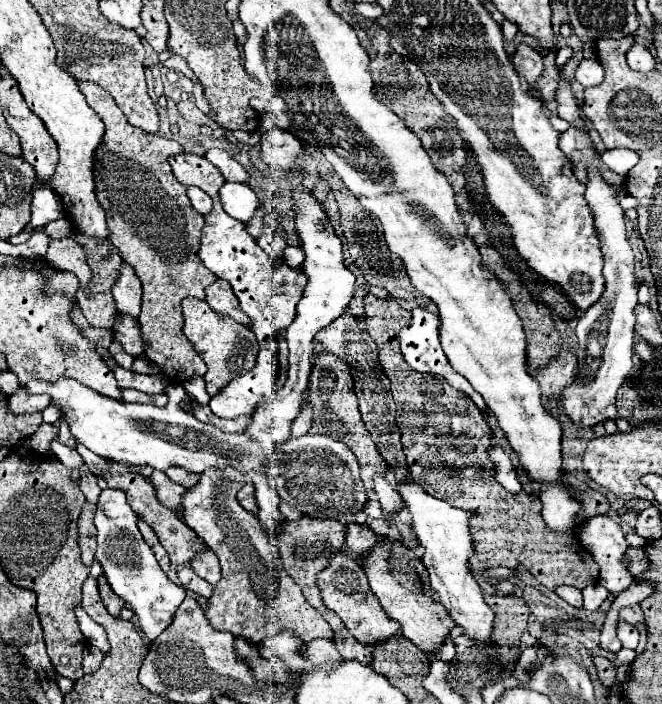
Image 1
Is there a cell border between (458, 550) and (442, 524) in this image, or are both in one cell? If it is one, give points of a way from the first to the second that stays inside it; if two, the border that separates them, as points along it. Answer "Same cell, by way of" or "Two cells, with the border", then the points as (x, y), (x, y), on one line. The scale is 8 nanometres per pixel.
Same cell, by way of (452, 535)

